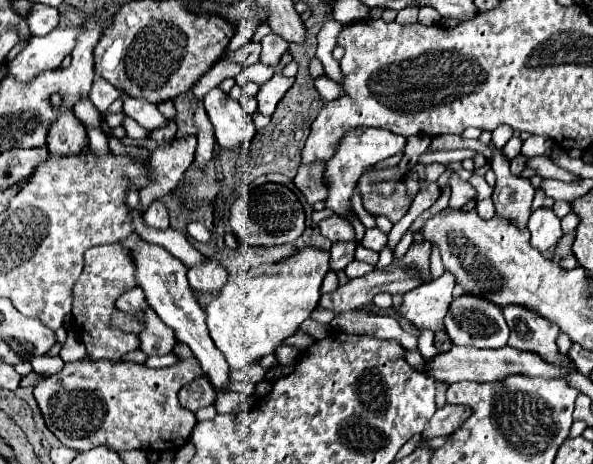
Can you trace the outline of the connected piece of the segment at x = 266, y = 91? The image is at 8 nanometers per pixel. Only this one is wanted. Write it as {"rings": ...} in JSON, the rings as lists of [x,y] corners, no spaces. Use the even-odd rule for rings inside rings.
{"rings":[[[275,73],[269,81],[265,81],[259,89],[259,93],[255,95],[257,105],[259,105],[259,113],[263,115],[273,115],[277,103],[281,101],[281,97],[287,93],[287,89],[293,85],[291,77],[283,77],[281,73]]]}

